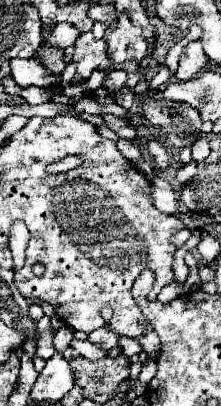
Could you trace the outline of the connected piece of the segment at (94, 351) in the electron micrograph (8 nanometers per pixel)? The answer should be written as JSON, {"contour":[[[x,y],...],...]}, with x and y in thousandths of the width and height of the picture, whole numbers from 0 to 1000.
{"contour":[[[326,837],[326,857],[353,862],[353,872],[371,872],[398,887],[462,887],[471,877],[489,877],[489,862],[462,857],[462,847],[416,847],[407,837]]]}

